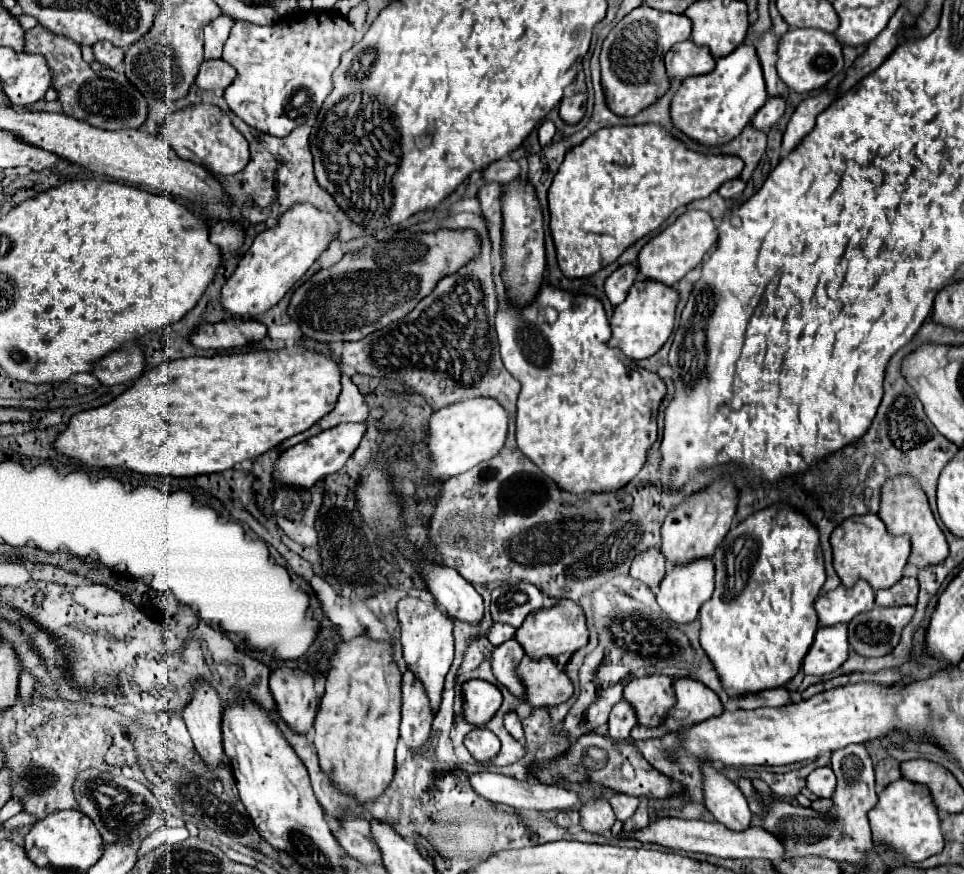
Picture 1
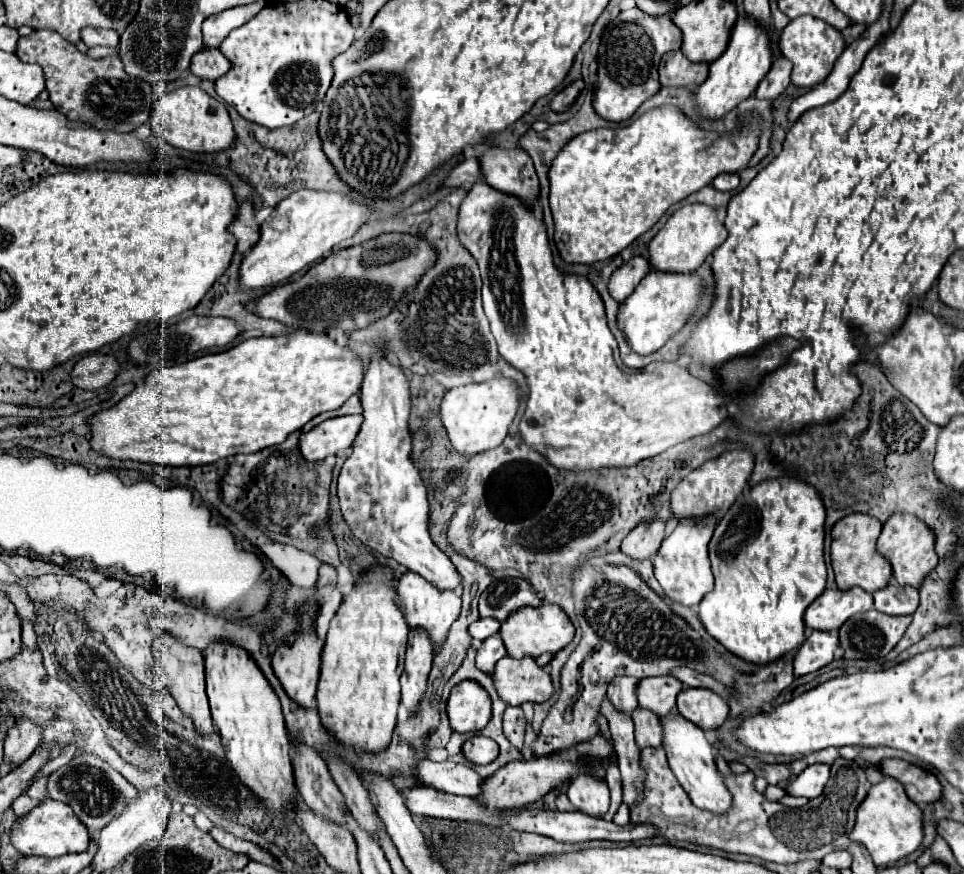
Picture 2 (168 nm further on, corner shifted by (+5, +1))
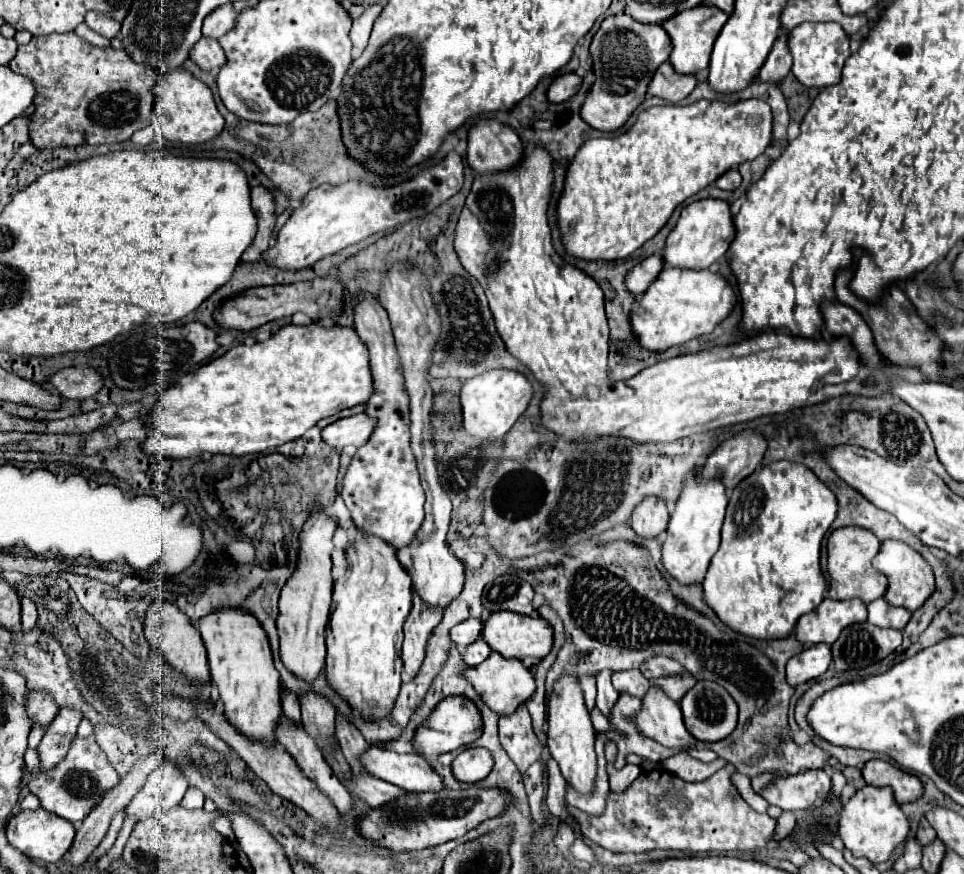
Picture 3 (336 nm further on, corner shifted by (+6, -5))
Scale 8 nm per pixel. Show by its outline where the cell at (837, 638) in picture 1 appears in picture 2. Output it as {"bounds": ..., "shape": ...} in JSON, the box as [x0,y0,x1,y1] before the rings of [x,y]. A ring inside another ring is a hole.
{"bounds":[794,631,838,677],"shape":[[[812,631],[794,657],[794,673],[796,677],[808,675],[812,671],[822,669],[824,665],[834,661],[834,653],[838,649],[838,635],[830,631]]]}

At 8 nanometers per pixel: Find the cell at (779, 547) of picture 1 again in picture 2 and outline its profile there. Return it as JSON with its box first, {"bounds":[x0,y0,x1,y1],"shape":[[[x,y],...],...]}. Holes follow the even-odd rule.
{"bounds":[698,479,826,665],"shape":[[[770,479],[748,487],[716,523],[710,539],[710,561],[714,573],[714,591],[698,605],[698,617],[706,633],[726,651],[752,665],[768,665],[798,649],[806,641],[804,611],[824,591],[824,519],[826,511],[818,491],[796,479]]]}

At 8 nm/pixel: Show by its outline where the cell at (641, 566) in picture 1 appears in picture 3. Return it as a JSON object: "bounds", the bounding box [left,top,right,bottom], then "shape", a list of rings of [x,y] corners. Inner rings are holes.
{"bounds":[631,495,669,537],"shape":[[[649,495],[641,501],[631,515],[631,527],[641,537],[661,537],[665,533],[665,525],[669,521],[667,505],[661,497]]]}

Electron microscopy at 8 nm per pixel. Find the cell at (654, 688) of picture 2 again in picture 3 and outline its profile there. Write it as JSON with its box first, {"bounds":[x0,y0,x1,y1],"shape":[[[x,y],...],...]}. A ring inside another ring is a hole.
{"bounds":[655,671,697,701],"shape":[[[685,671],[683,675],[661,677],[661,679],[657,679],[655,683],[657,683],[669,697],[673,697],[675,701],[679,701],[679,699],[697,683],[697,679],[695,679],[689,671]]]}

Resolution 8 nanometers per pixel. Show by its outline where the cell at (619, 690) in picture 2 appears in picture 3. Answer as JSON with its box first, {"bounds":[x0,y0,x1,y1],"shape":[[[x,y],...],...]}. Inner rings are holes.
{"bounds":[613,669,651,697],"shape":[[[631,669],[631,671],[615,671],[613,673],[613,687],[619,691],[619,693],[631,693],[635,697],[643,697],[645,691],[649,689],[651,681],[645,679],[641,675],[639,669]]]}

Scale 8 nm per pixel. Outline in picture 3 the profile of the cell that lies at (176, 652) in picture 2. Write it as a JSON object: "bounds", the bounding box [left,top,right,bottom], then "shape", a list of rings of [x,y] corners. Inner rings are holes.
{"bounds":[145,599,209,683],"shape":[[[169,599],[153,601],[153,605],[149,607],[149,611],[145,615],[145,637],[153,647],[157,647],[165,655],[165,659],[171,667],[185,671],[191,681],[205,683],[209,679],[207,651],[205,651],[201,633],[199,633],[199,629],[193,627],[191,619],[183,611],[179,611],[179,607],[173,601],[169,601]]]}

